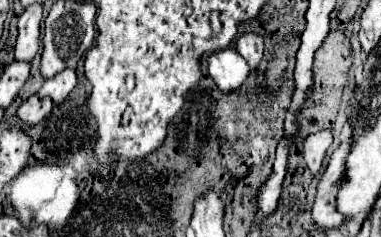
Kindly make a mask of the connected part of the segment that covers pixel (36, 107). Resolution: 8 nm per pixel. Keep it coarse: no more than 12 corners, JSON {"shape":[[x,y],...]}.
{"shape":[[30,96],[16,112],[24,128],[36,126],[52,110],[50,98]]}

